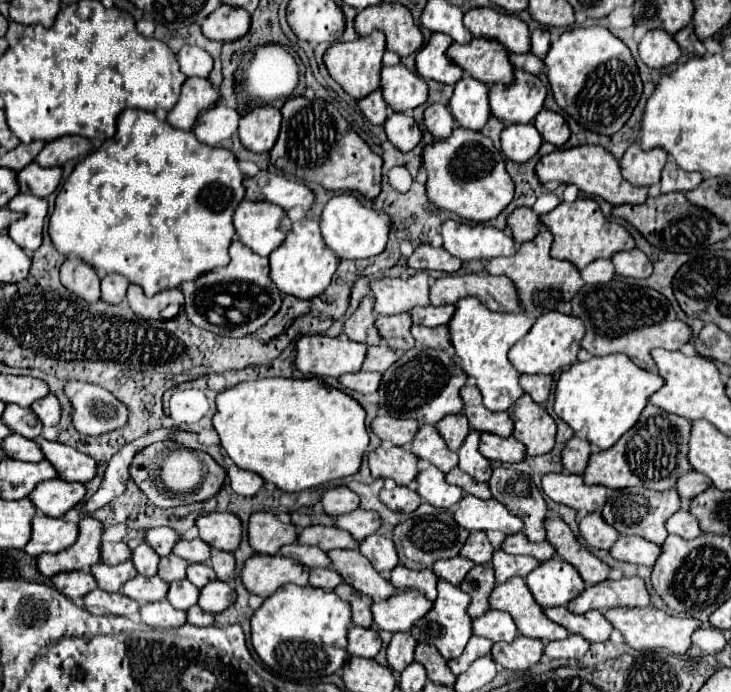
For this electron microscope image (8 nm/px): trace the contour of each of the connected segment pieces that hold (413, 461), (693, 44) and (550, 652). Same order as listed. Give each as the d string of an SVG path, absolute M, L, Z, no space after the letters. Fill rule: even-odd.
M401 446L377 448L369 452L367 462L373 478L391 478L399 486L409 486L415 480L415 474L419 472L419 460L415 458L415 454L409 454L409 450Z
M693 24L685 26L683 30L679 30L673 38L679 42L681 50L685 50L685 52L689 52L689 54L693 54L693 56L703 56L703 54L705 54L705 46L703 46L703 42L695 36Z
M571 634L571 636L567 636L565 640L547 642L547 646L545 646L545 656L571 660L571 658L581 658L587 650L589 650L589 642L585 642L585 638L579 638L577 634Z

